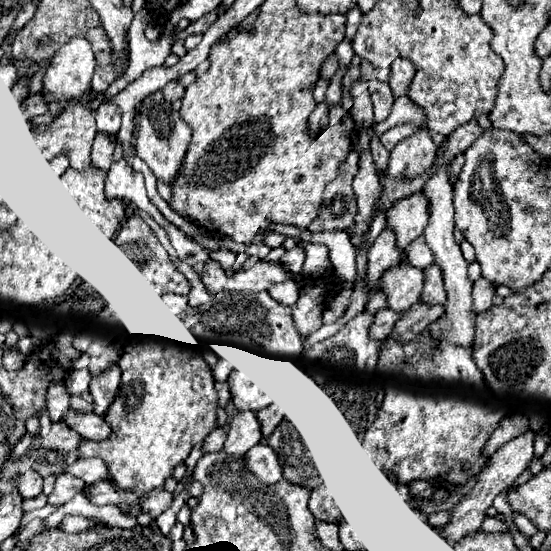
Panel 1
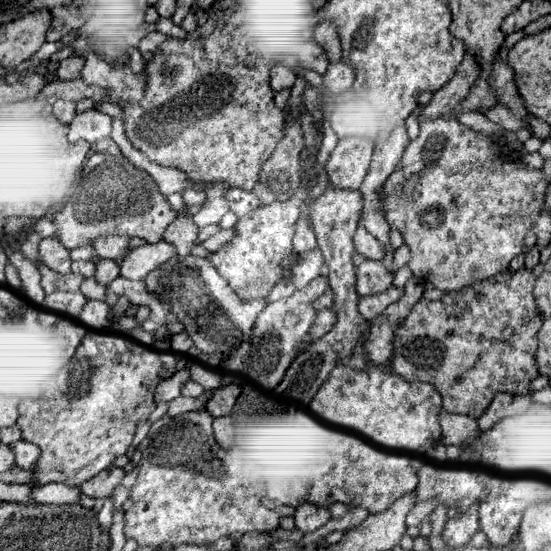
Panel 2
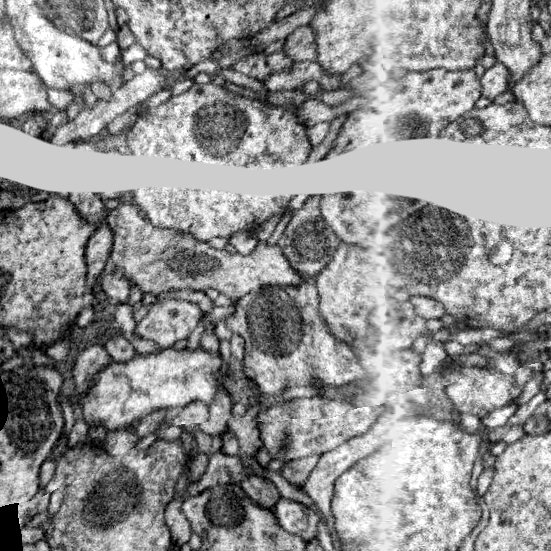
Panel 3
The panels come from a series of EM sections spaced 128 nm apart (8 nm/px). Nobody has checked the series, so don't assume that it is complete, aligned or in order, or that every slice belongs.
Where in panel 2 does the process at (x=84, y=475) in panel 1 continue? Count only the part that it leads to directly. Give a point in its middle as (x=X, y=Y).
(x=8, y=435)

